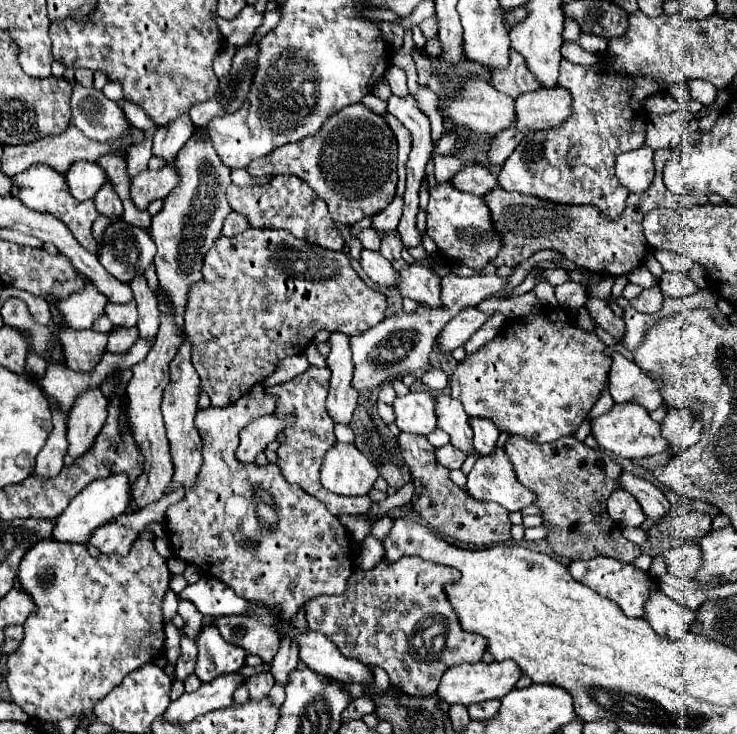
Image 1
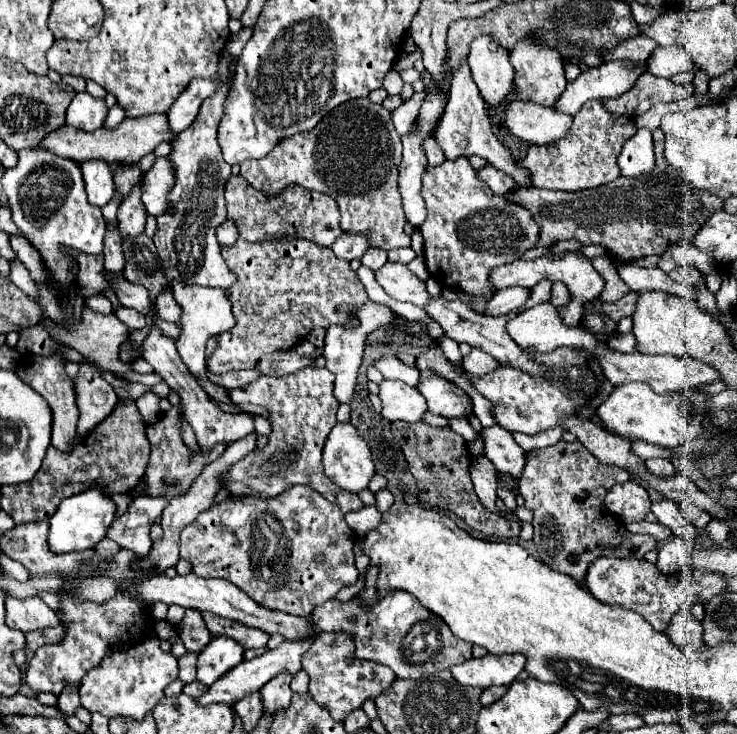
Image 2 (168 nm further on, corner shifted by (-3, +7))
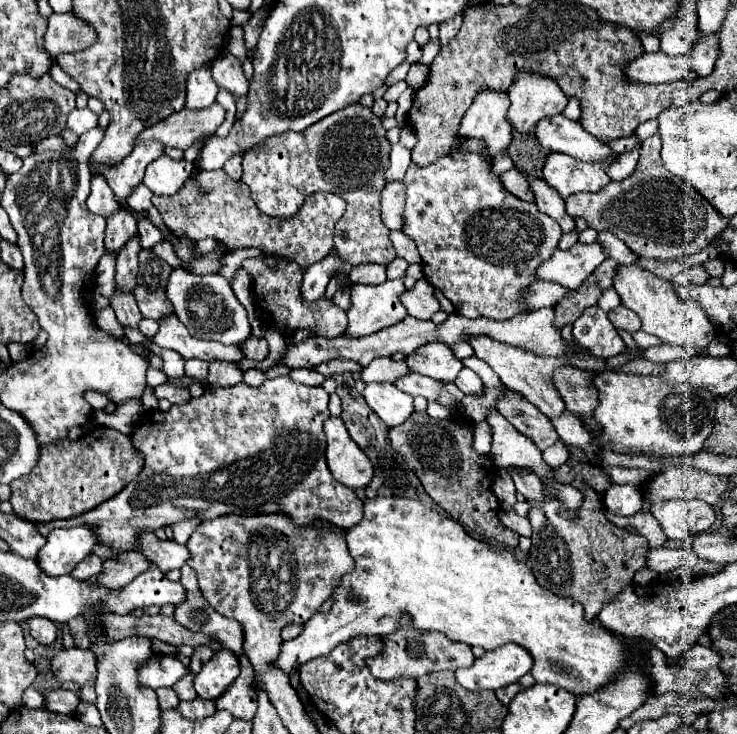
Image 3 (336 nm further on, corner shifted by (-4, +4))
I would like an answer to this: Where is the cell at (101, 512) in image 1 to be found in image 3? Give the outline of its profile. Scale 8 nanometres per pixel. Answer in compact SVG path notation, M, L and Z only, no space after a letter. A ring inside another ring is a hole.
M78 524L70 528L54 528L46 546L40 550L38 566L50 576L70 574L98 544L98 526Z

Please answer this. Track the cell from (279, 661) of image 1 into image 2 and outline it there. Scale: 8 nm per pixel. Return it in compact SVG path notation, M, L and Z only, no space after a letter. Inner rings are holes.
M281 673L275 679L271 679L271 683L267 683L267 687L263 687L259 691L259 695L263 699L263 711L267 715L275 717L277 711L289 707L289 701L291 701L291 695L293 695L291 689L289 689L291 679L293 679L291 675Z

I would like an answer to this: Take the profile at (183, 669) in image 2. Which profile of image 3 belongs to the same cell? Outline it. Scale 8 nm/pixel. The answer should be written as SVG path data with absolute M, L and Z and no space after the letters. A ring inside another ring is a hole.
M188 670L188 674L182 676L182 678L176 682L176 686L172 686L172 688L176 690L176 694L178 694L180 700L192 700L192 698L196 698L194 674L192 674L192 670Z

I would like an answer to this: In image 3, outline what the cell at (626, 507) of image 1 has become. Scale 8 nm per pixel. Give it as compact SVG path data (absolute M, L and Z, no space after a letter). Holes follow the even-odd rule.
M612 484L604 494L604 504L606 504L610 514L632 516L642 508L644 496L642 496L642 490L638 486Z

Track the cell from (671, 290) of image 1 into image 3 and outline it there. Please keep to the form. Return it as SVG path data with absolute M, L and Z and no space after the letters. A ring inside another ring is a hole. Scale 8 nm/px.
M690 266L674 278L674 284L704 284L708 278L710 276L702 266Z

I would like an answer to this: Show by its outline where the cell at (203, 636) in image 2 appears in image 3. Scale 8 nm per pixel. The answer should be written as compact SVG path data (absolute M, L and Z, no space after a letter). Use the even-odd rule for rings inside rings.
M196 646L194 648L194 654L192 654L192 658L190 658L190 670L194 672L194 674L198 674L200 672L200 668L202 668L202 664L204 662L208 662L208 658L212 658L212 654L214 654L214 650L210 648L210 646Z

